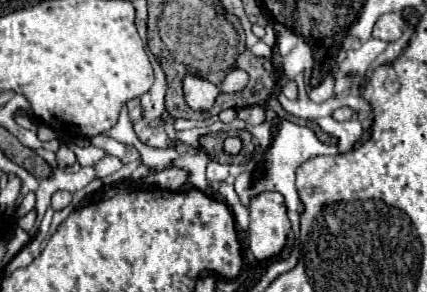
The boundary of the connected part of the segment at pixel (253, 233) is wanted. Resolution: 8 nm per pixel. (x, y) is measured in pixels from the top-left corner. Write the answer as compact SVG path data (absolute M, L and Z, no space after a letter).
M261 192L249 204L249 250L257 260L267 260L281 252L291 230L285 198L277 192Z

